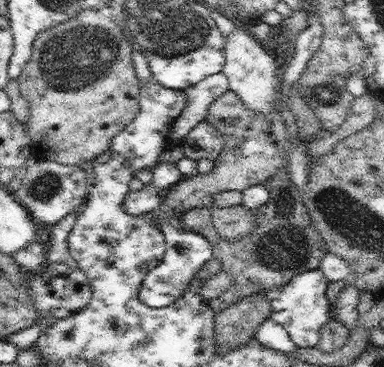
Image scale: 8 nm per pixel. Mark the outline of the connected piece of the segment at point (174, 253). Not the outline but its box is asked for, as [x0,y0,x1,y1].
[139,214,213,308]

